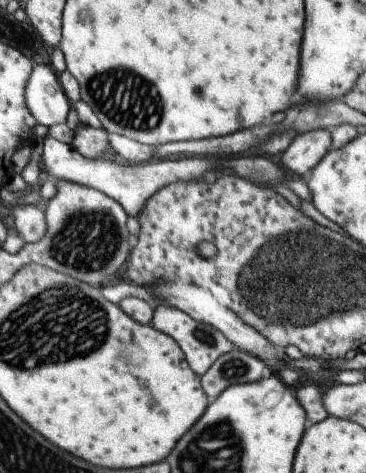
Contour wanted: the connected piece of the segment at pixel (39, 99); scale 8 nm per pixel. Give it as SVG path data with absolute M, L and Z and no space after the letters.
M34 64L24 92L25 105L37 124L65 124L71 106L51 67Z

